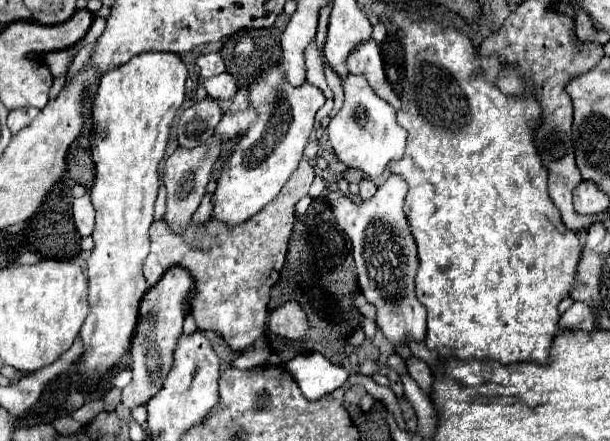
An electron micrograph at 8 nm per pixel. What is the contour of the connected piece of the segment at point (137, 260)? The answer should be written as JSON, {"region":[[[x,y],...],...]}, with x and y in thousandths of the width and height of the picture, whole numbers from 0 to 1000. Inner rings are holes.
{"region":[[[236,118],[213,141],[174,163],[161,195],[161,218],[151,236],[151,363],[157,376],[154,417],[148,426],[151,467],[157,476],[157,508],[151,526],[154,562],[144,585],[144,644],[148,644],[148,712],[128,757],[138,780],[134,807],[121,821],[121,871],[151,889],[164,862],[213,798],[213,776],[226,730],[230,680],[243,662],[233,617],[243,576],[243,517],[252,503],[252,458],[259,440],[259,372],[279,308],[282,272],[305,218],[308,159],[295,127],[279,118]]]}

